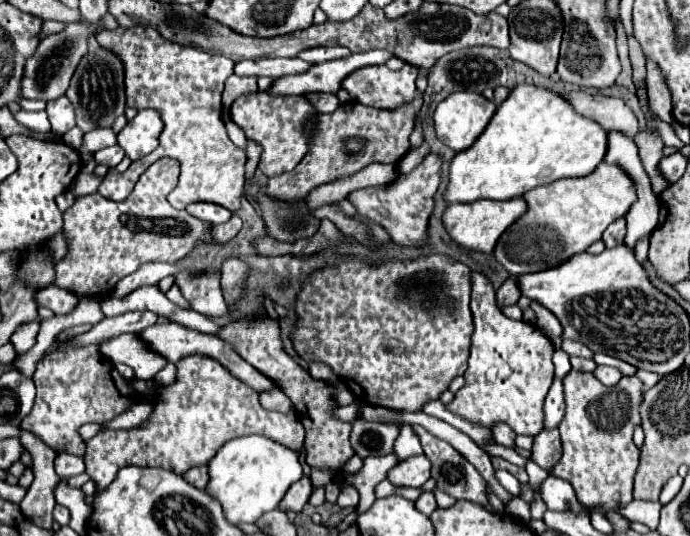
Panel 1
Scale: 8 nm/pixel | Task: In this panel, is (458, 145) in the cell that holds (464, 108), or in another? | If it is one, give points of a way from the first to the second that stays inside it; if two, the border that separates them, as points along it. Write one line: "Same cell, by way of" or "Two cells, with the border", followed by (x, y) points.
Same cell, by way of (458, 127)

